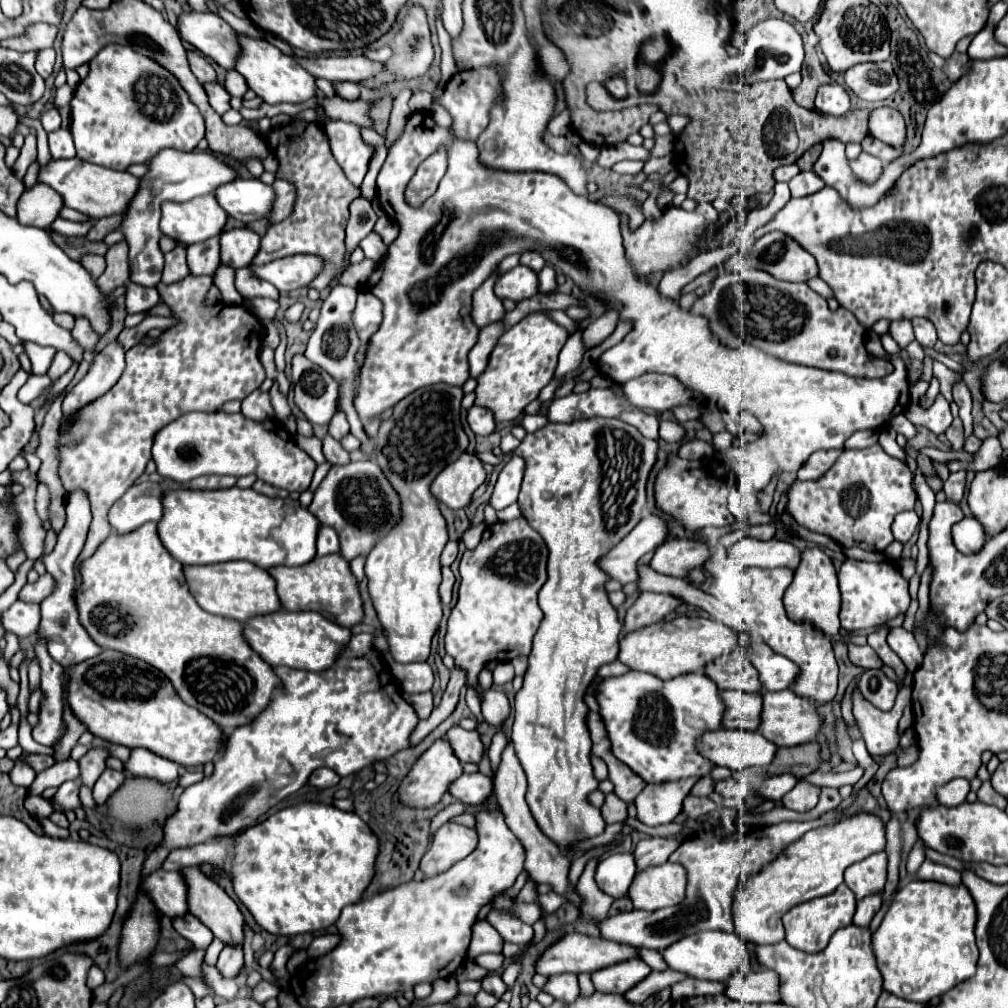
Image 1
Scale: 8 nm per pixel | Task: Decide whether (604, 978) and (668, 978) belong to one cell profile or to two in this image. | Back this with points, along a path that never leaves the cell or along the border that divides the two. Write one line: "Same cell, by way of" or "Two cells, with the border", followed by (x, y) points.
Two cells, with the border (623, 996), (627, 991), (629, 991), (629, 989), (632, 989), (635, 985), (637, 985), (637, 983), (643, 981), (643, 979), (652, 971)

